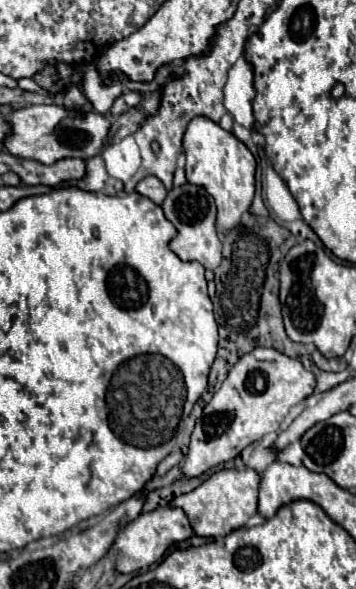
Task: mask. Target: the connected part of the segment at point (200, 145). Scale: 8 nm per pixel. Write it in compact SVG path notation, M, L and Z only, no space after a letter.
M197 116L191 120L183 136L183 146L187 154L187 182L199 184L207 188L207 192L211 192L217 204L217 228L227 232L227 228L239 224L243 212L247 212L253 202L257 162L251 150L241 140L237 140L233 132L223 130L217 122L205 116Z

